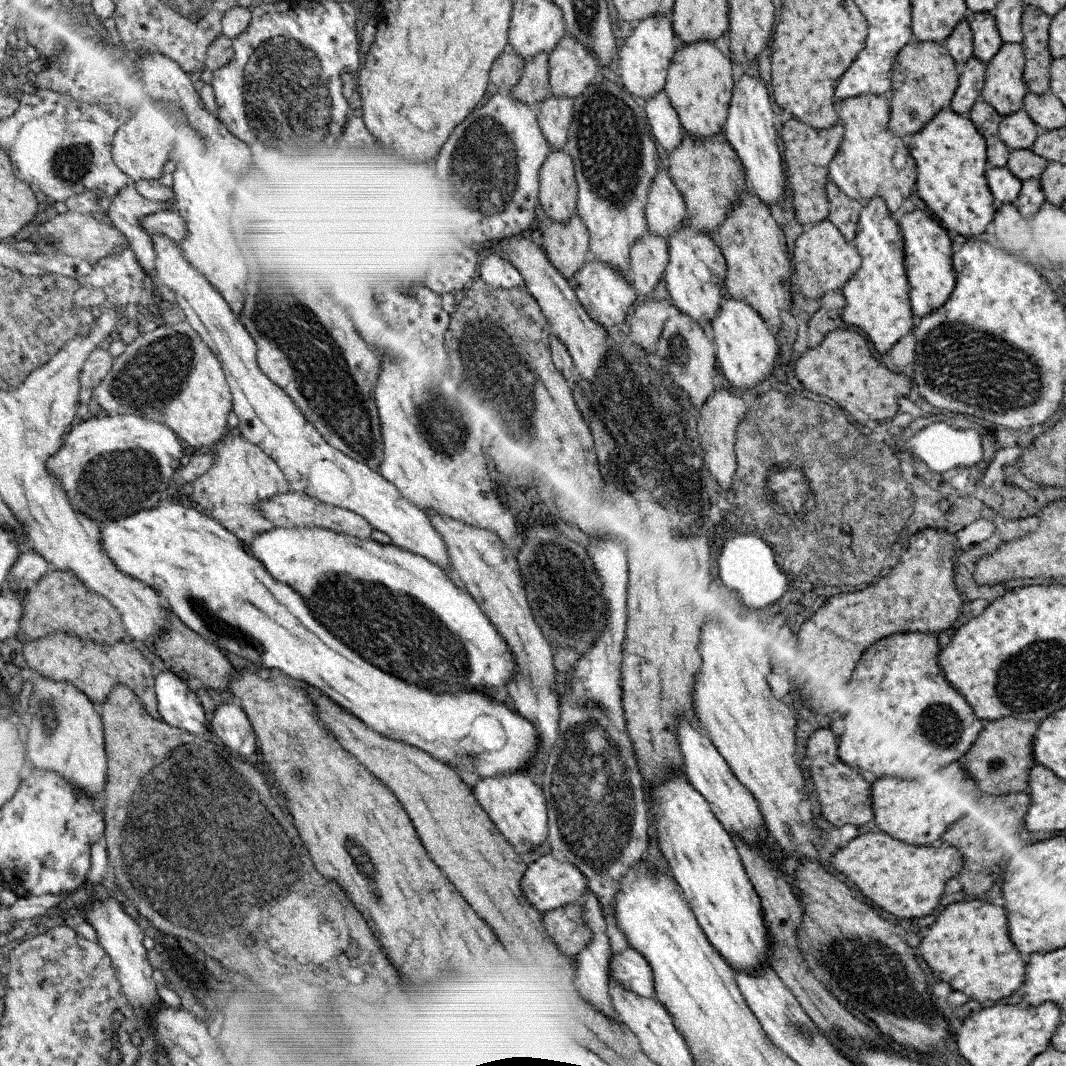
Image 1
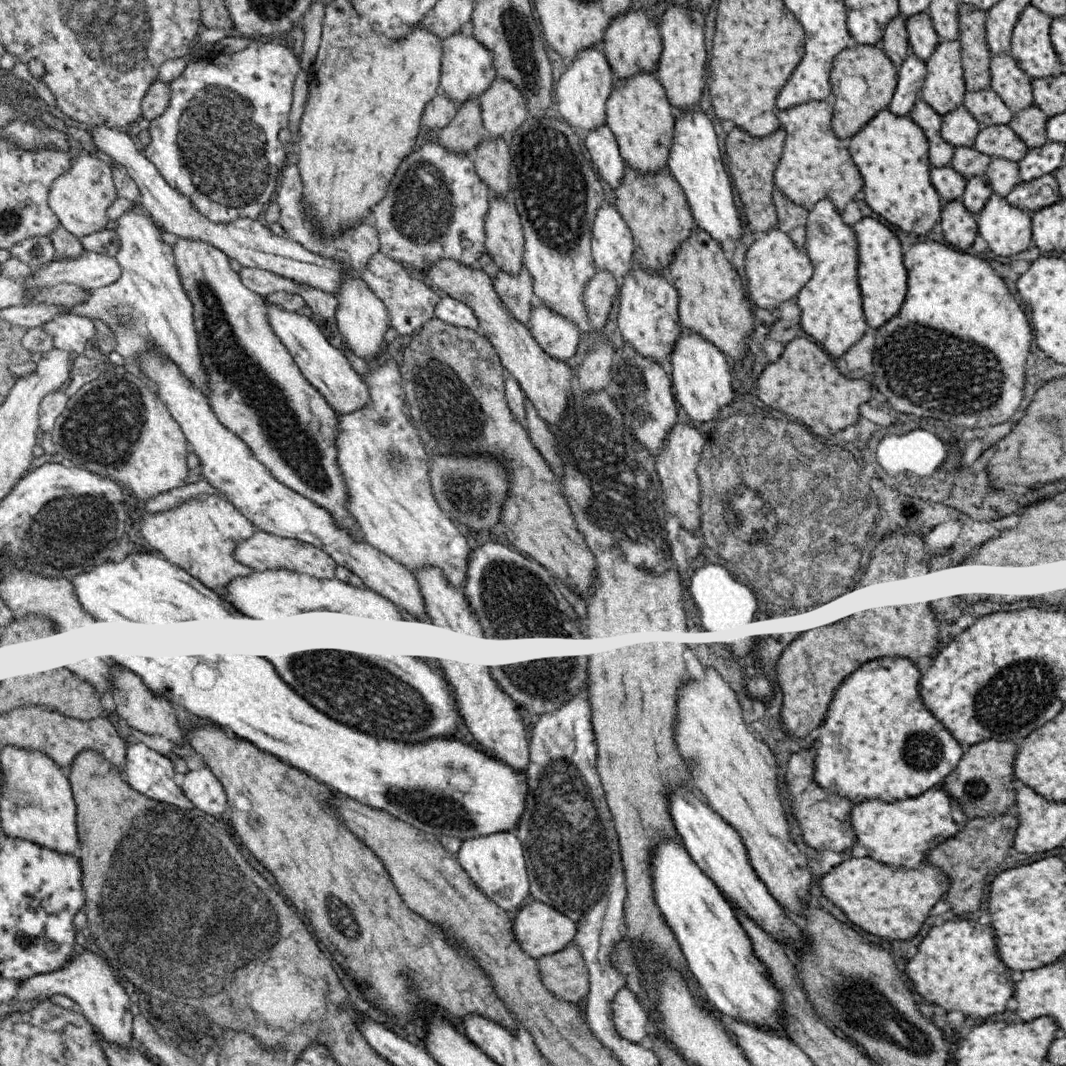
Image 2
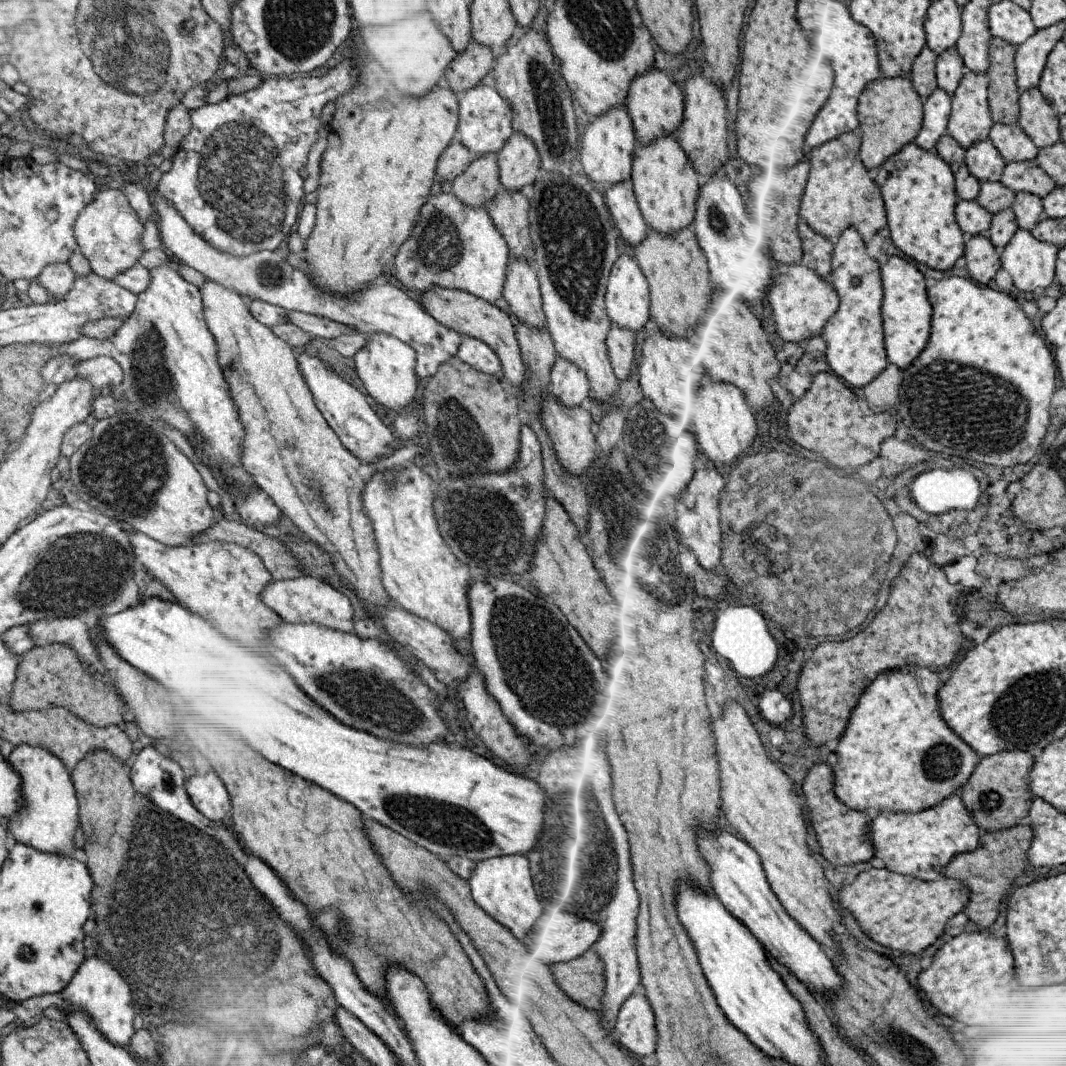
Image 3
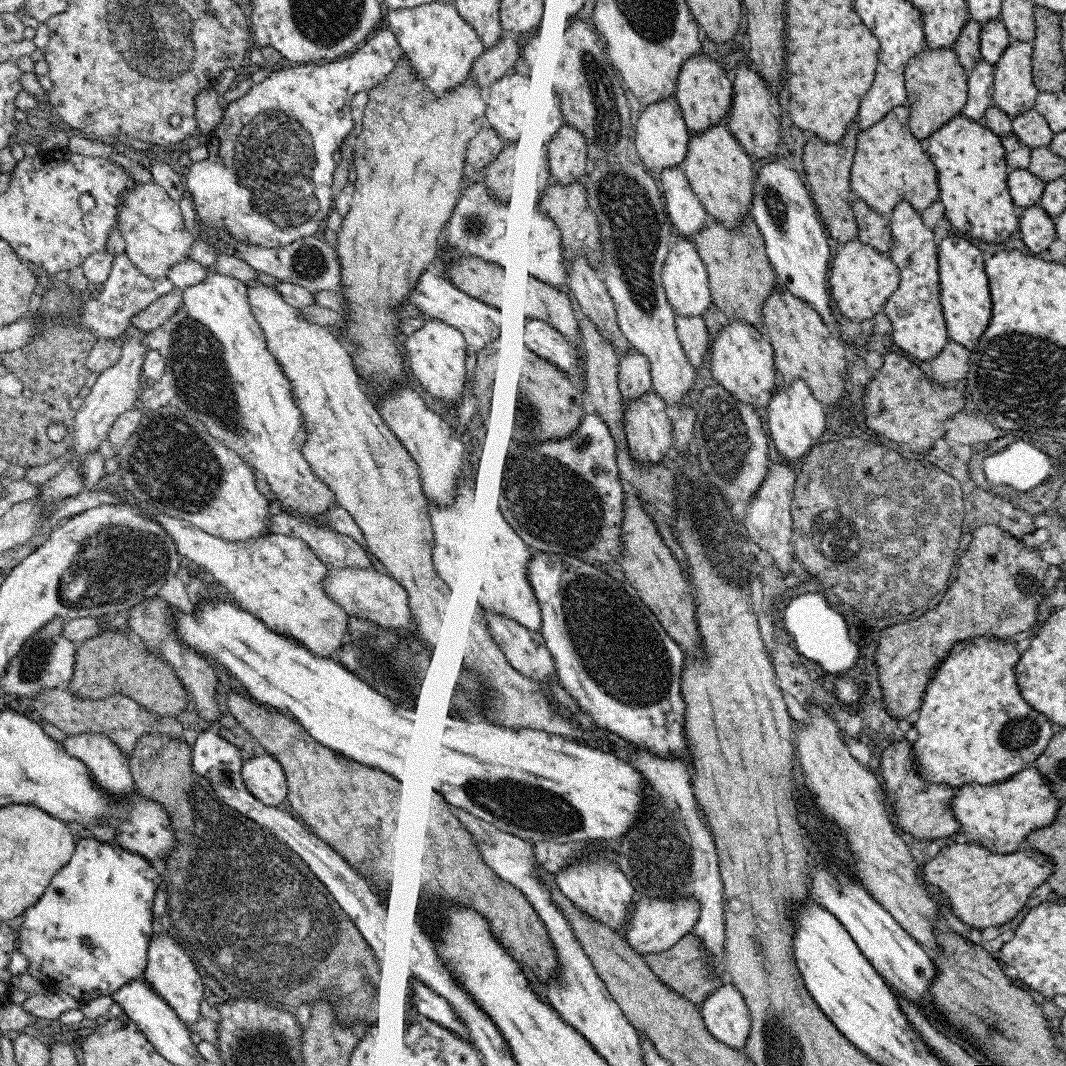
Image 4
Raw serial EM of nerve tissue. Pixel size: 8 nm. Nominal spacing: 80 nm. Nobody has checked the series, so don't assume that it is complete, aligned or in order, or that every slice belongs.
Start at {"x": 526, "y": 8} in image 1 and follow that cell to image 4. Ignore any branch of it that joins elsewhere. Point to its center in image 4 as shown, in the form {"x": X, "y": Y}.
{"x": 516, "y": 111}

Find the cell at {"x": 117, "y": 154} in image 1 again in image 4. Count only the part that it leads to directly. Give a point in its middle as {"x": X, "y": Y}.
{"x": 157, "y": 239}

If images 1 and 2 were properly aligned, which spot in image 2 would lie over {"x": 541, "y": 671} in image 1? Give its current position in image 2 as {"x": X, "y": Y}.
{"x": 506, "y": 720}

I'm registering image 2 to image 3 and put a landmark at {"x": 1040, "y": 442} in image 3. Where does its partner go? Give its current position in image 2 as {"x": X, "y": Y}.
{"x": 1023, "y": 402}

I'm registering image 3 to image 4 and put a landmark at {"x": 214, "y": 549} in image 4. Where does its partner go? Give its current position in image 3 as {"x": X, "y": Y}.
{"x": 168, "y": 560}

